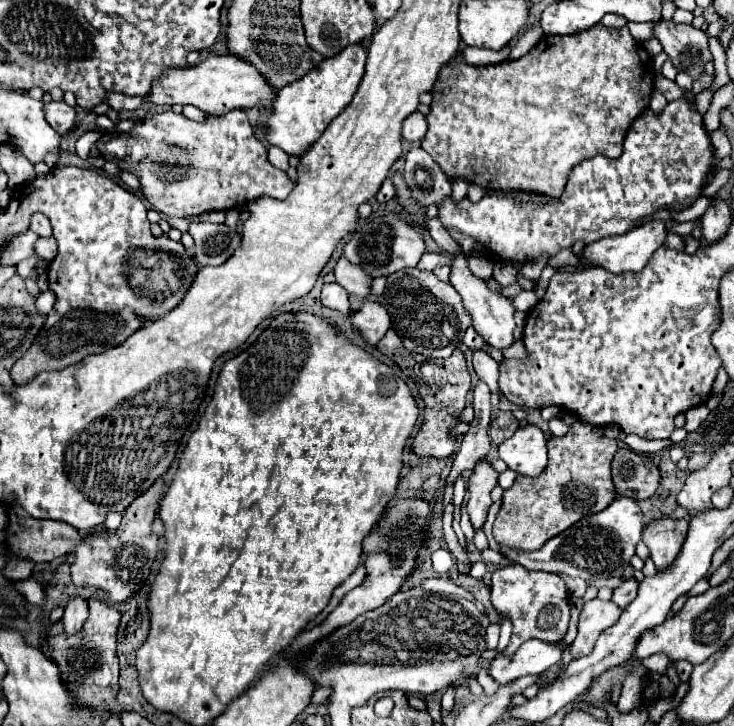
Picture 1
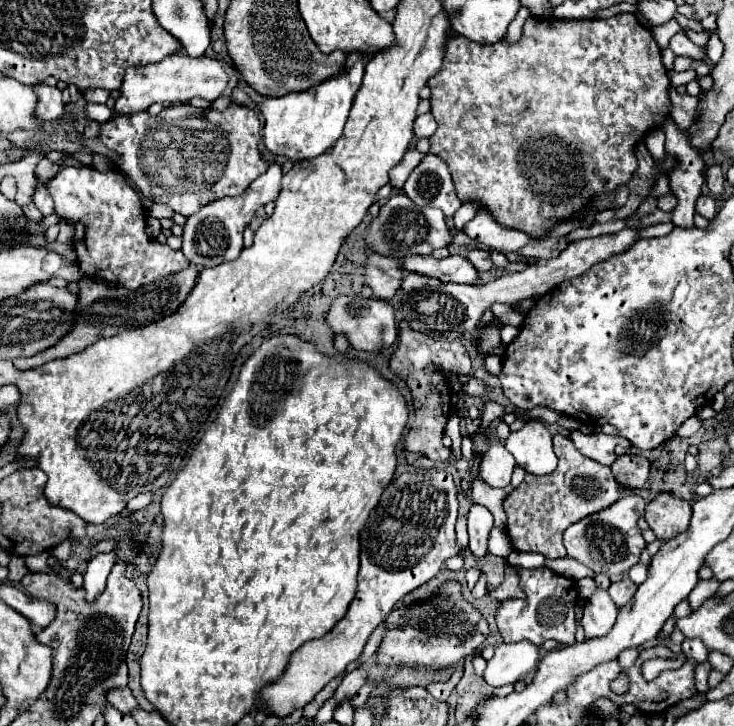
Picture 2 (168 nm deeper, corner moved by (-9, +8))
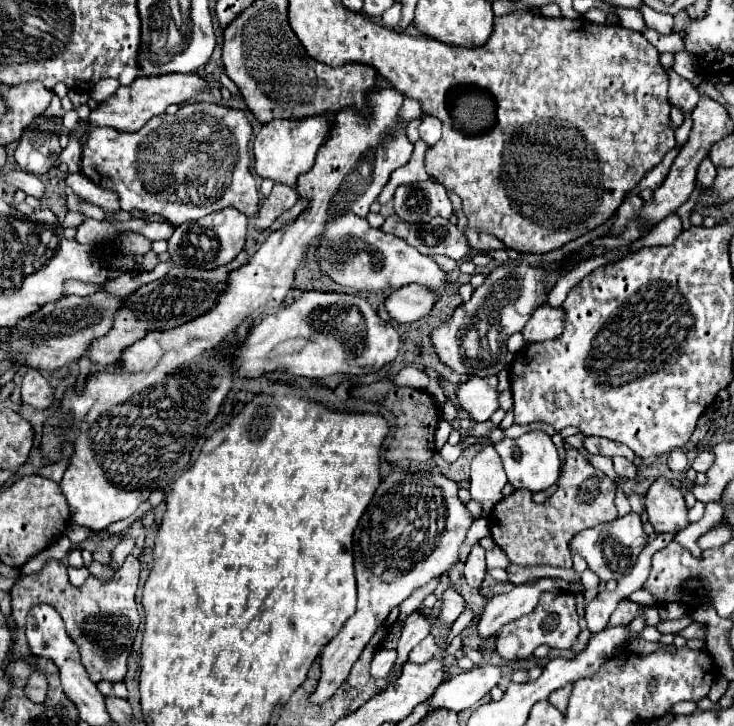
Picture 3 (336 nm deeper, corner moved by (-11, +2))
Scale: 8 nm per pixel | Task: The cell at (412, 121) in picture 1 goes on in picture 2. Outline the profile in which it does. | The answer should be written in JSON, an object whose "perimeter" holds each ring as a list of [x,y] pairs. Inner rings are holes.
{"perimeter":[[[425,113],[425,115],[419,115],[415,119],[415,135],[417,137],[431,137],[437,129],[437,123],[435,123],[435,117],[431,113]]]}

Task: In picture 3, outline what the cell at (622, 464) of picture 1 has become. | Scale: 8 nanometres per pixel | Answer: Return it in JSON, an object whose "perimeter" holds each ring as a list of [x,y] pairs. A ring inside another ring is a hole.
{"perimeter":[[[613,457],[613,467],[619,477],[635,479],[635,475],[637,475],[637,467],[631,461],[627,461],[625,457]]]}

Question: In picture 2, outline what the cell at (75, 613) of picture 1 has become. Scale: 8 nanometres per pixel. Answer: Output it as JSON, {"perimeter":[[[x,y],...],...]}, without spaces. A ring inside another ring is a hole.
{"perimeter":[[[105,553],[105,555],[95,555],[91,561],[89,561],[89,567],[85,571],[85,583],[83,583],[83,589],[85,589],[85,599],[87,601],[95,601],[103,589],[105,589],[105,579],[111,571],[115,563],[115,553]]]}

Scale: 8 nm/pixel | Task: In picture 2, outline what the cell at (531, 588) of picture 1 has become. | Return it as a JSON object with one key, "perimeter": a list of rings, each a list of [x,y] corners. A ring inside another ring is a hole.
{"perimeter":[[[547,567],[539,569],[515,569],[519,575],[519,587],[523,589],[523,599],[503,599],[497,605],[495,621],[505,643],[529,639],[537,645],[543,645],[549,639],[555,639],[563,645],[575,643],[575,601],[577,591],[571,579],[557,575]]]}

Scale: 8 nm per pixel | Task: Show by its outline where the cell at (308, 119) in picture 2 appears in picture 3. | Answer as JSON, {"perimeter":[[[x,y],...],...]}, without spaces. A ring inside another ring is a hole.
{"perimeter":[[[319,115],[309,119],[277,119],[261,127],[259,135],[253,141],[253,157],[255,157],[255,173],[263,179],[271,179],[281,185],[295,185],[297,175],[309,171],[315,163],[315,155],[319,147],[325,143],[333,115]]]}

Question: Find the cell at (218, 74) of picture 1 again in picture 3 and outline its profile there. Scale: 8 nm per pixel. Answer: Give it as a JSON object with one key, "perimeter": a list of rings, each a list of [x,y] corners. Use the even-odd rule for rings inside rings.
{"perimeter":[[[171,73],[171,75],[161,75],[161,77],[139,77],[135,79],[135,83],[131,83],[129,87],[119,87],[115,91],[115,95],[111,95],[109,99],[101,101],[97,109],[91,111],[87,125],[89,127],[115,127],[117,131],[127,131],[127,133],[135,133],[139,131],[151,117],[165,113],[165,109],[169,105],[181,105],[187,99],[195,97],[197,93],[207,89],[207,81],[199,75],[187,73]]]}

